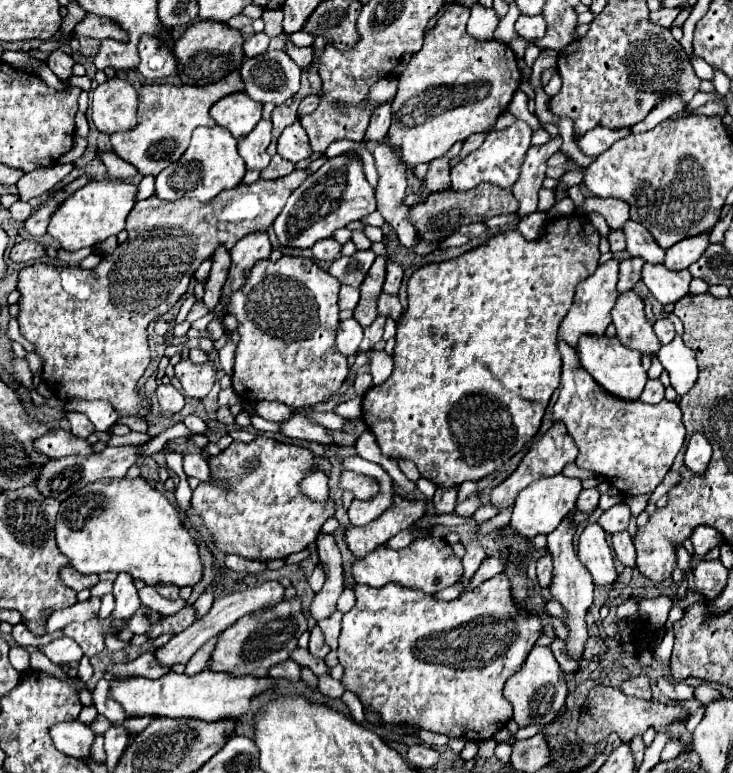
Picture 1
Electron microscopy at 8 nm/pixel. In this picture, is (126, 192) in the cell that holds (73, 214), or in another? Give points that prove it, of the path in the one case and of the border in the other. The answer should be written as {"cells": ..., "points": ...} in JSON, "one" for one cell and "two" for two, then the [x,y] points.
{"cells":"one","points":[[99,202]]}

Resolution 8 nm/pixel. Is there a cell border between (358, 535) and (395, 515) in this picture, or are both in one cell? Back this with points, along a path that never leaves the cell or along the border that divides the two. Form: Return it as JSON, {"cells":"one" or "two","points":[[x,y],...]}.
{"cells":"one","points":[[361,536]]}

